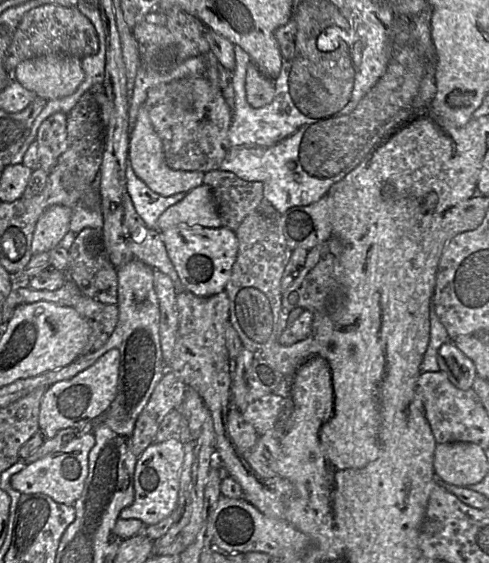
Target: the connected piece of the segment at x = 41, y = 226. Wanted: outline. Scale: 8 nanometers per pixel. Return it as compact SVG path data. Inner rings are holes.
M63 205L49 207L36 223L32 240L34 254L50 251L62 243L70 231L73 208Z

